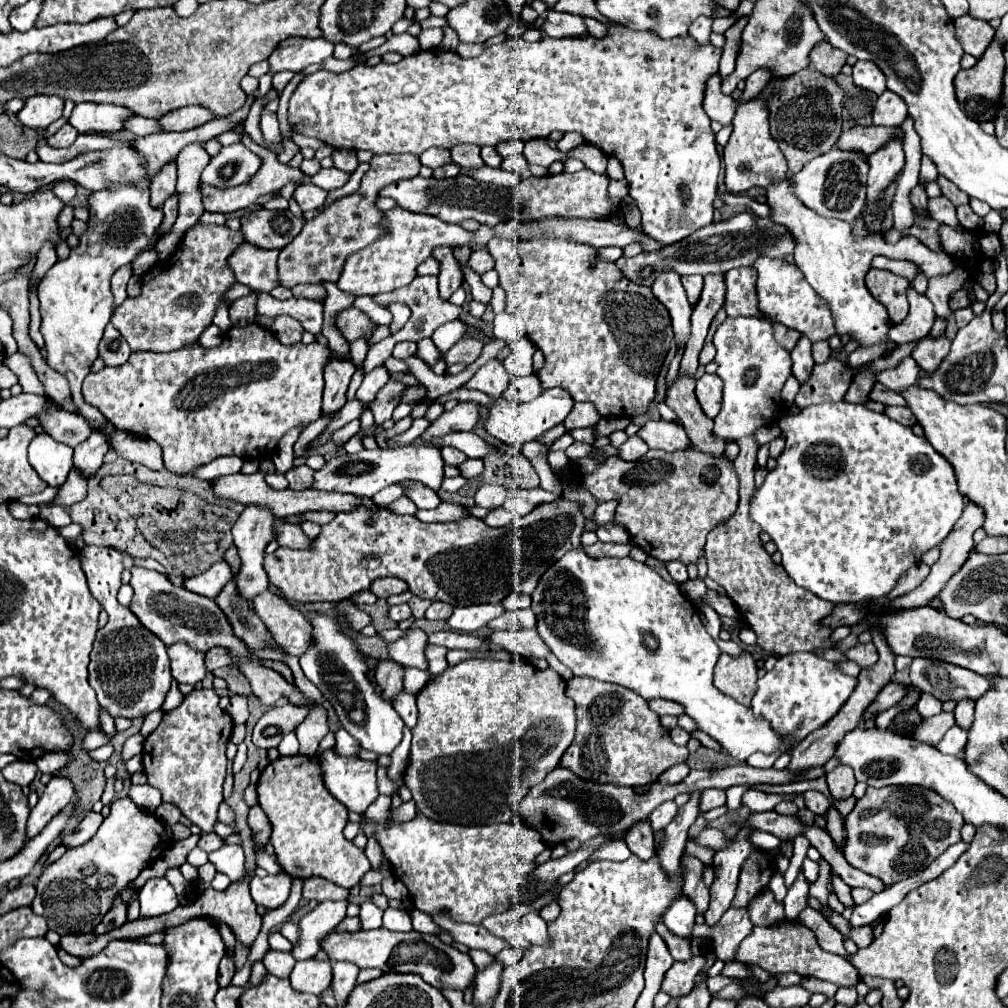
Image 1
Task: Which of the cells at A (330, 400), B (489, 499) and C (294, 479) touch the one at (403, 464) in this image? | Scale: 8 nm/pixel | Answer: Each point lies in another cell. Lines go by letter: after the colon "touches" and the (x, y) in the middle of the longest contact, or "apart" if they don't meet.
A: apart
B: apart
C: touches (311, 478)

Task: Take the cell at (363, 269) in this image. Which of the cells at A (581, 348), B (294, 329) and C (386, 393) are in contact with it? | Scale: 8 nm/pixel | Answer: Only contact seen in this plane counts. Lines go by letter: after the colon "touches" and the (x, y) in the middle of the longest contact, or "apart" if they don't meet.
A: touches (501, 236)
B: apart
C: apart

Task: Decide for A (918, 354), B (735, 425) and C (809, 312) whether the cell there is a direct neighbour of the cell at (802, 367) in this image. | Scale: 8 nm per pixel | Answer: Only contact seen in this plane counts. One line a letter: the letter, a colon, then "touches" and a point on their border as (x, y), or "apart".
A: apart
B: touches (791, 362)
C: touches (807, 338)

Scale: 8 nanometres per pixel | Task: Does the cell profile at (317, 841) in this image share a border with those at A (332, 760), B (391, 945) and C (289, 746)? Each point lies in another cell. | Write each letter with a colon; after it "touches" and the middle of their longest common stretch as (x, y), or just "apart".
A: touches (326, 785)
B: apart
C: touches (289, 755)

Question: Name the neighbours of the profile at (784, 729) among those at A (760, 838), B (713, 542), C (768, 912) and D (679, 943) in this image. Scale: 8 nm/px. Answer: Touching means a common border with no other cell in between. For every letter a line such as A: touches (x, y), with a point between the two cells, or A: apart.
A: apart
B: touches (795, 652)
C: apart
D: apart

